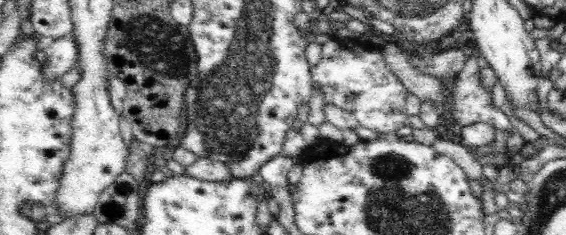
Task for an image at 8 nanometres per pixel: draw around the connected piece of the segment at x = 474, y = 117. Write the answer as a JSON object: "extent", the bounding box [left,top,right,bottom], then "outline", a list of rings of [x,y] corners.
{"extent":[449,45,527,158],"outline":[[[475,45],[474,53],[466,59],[461,73],[459,73],[457,79],[455,79],[455,87],[453,87],[453,91],[449,93],[449,114],[451,113],[455,124],[461,125],[461,127],[483,122],[495,126],[495,129],[506,130],[509,133],[509,137],[506,141],[506,149],[508,149],[508,154],[511,153],[511,156],[517,158],[520,150],[527,142],[519,135],[519,131],[512,127],[513,122],[509,117],[503,114],[503,112],[493,104],[492,91],[485,90],[485,86],[481,84],[481,74],[479,74],[479,66],[477,66],[477,61],[480,57],[481,52],[479,52],[479,48]]]}

